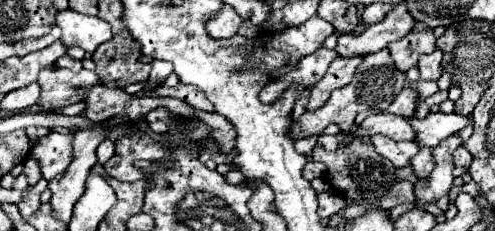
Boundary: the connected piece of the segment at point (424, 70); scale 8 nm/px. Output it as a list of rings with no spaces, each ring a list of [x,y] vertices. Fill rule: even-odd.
[[[435,49],[431,55],[423,55],[419,67],[419,81],[439,81],[441,77],[441,51]]]

